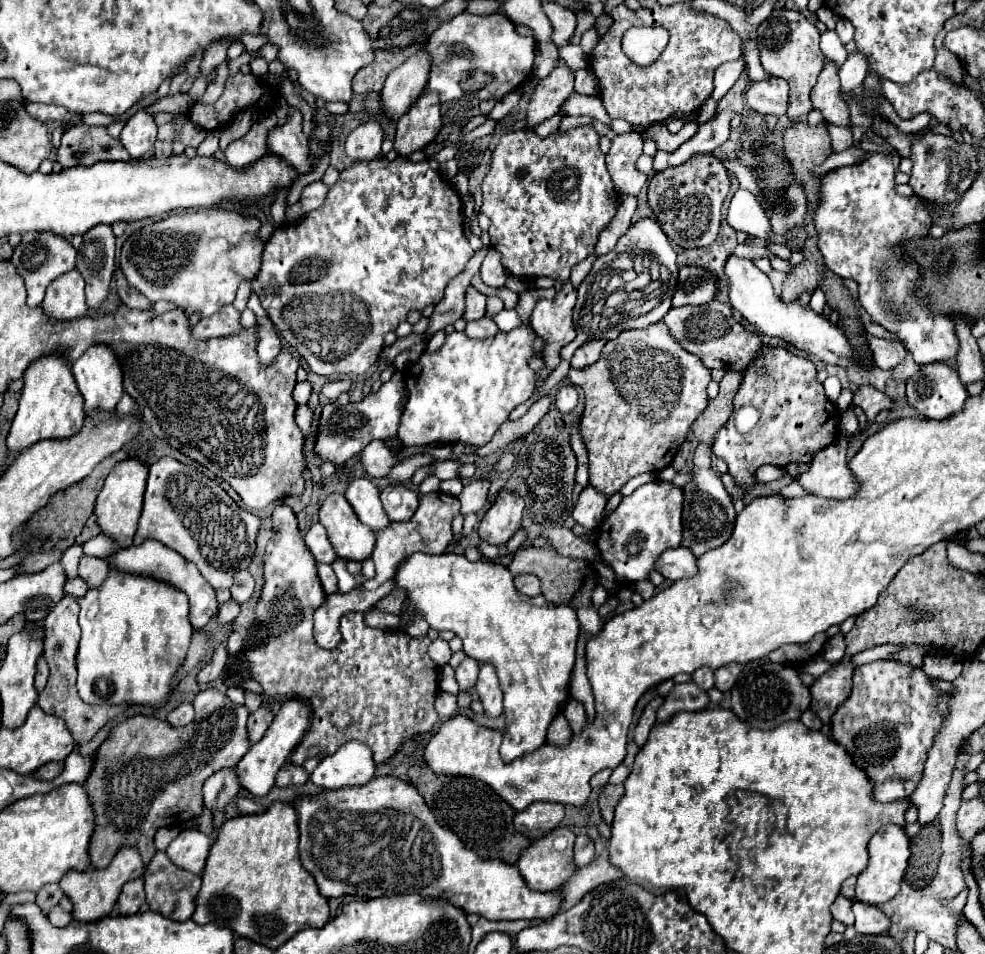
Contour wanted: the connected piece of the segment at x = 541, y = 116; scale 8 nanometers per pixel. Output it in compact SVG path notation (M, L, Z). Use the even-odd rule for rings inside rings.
M559 58L549 76L541 78L533 92L527 112L527 124L537 126L543 120L557 114L559 102L565 102L571 92L573 92L573 72L565 64L565 60Z

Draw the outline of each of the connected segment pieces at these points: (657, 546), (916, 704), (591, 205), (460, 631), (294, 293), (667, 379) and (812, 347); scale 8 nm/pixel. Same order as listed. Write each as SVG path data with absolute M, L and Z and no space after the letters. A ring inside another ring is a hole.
M649 482L639 486L631 496L603 518L597 528L597 548L607 566L613 568L619 584L649 580L655 562L669 548L679 548L683 538L683 488L673 482Z
M877 660L853 672L851 694L831 718L831 736L853 758L853 764L867 774L877 802L911 798L921 782L929 748L945 724L947 702L947 692L923 668L911 664Z
M579 126L567 132L553 132L547 138L535 132L507 132L499 138L491 170L483 178L481 212L491 220L491 246L501 252L501 262L509 274L517 278L549 276L553 280L567 280L573 266L595 252L599 232L615 218L619 194L613 188L611 176L605 168L605 154L599 150L599 134L591 126ZM525 170L521 176L519 172Z
M415 552L405 562L401 562L393 576L395 590L405 590L405 610L399 614L399 628L407 628L413 616L423 618L433 630L451 630L463 640L467 656L477 658L479 662L491 662L497 668L497 676L503 690L505 704L505 738L501 744L503 762L511 762L527 752L533 752L545 742L547 726L561 710L567 700L569 676L575 664L575 642L579 634L575 610L567 604L555 606L543 596L529 598L513 586L511 572L501 564L489 562L469 562L463 554L423 554Z
M399 156L391 162L387 158L369 164L353 162L341 172L321 208L305 214L301 222L281 224L273 232L265 244L259 276L251 284L257 284L261 306L311 372L321 376L363 374L377 362L385 334L395 332L409 312L437 304L447 284L473 258L475 252L463 234L461 206L461 196L427 160L411 162Z
M659 324L645 330L627 330L609 340L603 348L601 360L581 370L569 370L569 382L581 386L585 392L585 410L579 422L579 432L589 454L589 484L603 496L619 492L633 476L643 472L659 472L667 468L687 438L695 418L707 408L707 384L711 382L709 370L703 362L677 346L677 340Z
M729 256L725 260L723 266L723 274L725 274L725 284L727 284L727 294L729 294L729 304L751 324L757 324L757 328L761 328L763 334L775 336L785 340L787 344L799 348L801 352L809 354L809 356L817 356L821 362L825 364L837 364L837 366L851 366L855 364L853 358L853 350L845 340L845 334L831 324L825 316L815 314L811 308L803 308L797 302L793 304L785 304L781 302L771 286L771 280L751 262L751 260L743 260L737 256Z

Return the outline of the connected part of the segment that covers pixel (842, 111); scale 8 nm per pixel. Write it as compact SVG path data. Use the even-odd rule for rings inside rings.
M827 60L821 70L817 84L811 90L813 108L819 108L825 116L825 122L835 126L851 126L849 106L839 96L839 64L835 60Z

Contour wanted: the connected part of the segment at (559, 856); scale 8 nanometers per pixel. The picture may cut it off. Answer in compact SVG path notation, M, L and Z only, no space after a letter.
M560 827L539 840L533 840L531 846L521 852L517 868L531 890L539 890L539 892L555 890L573 876L573 872L577 870L577 866L573 864L573 842L575 842L575 834L567 828Z

